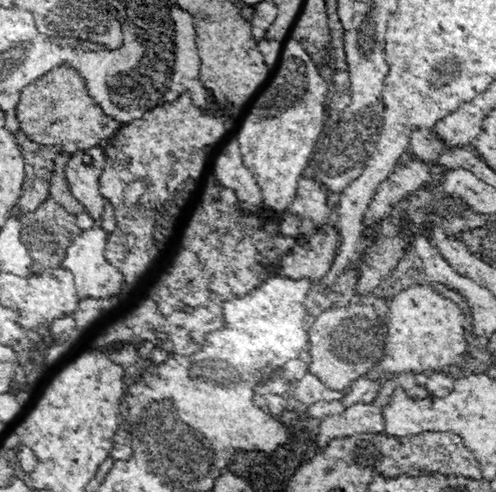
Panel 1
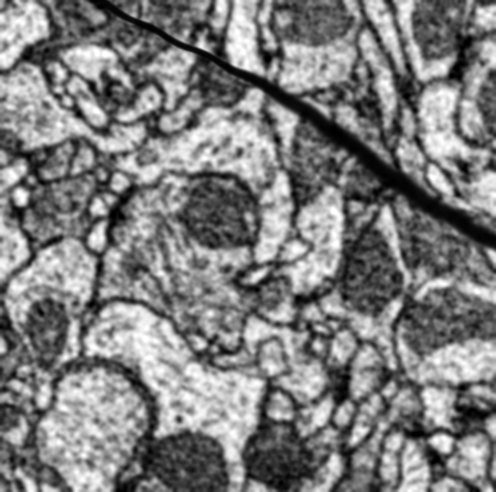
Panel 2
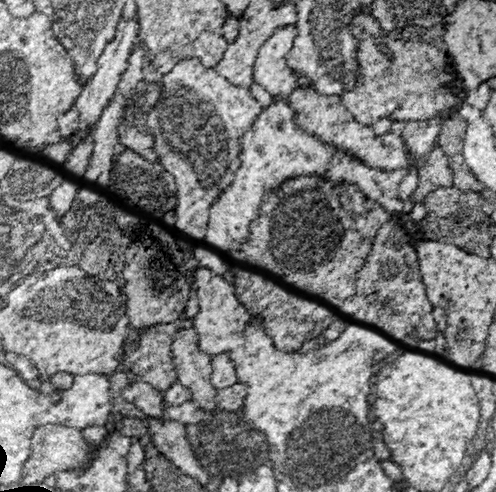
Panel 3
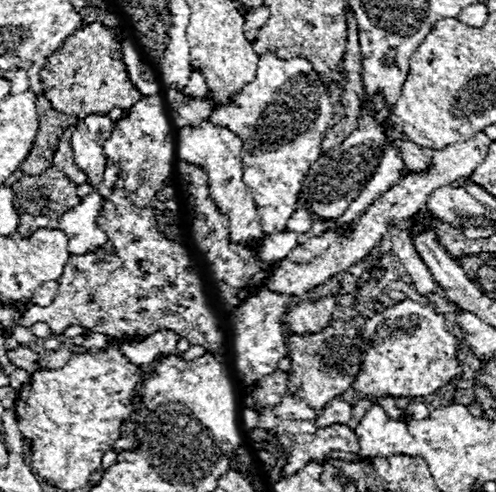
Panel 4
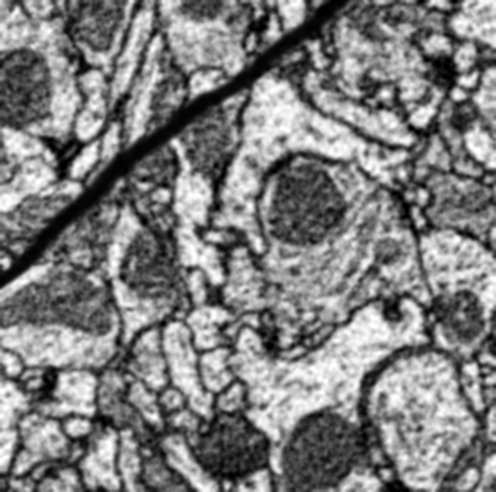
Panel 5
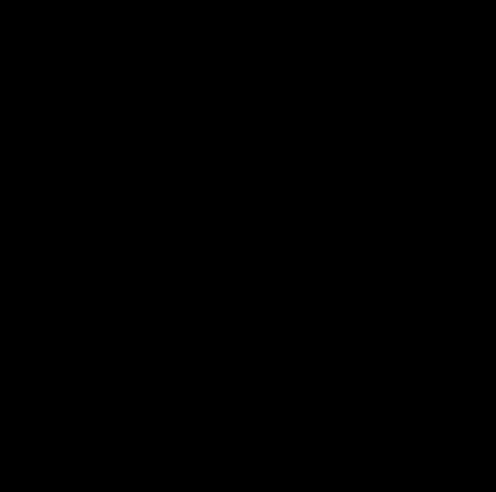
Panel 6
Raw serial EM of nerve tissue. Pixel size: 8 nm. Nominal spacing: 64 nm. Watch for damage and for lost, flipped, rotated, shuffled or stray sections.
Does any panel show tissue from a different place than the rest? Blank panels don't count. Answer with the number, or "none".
none

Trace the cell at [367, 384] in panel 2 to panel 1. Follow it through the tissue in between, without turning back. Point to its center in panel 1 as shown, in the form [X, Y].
[346, 343]

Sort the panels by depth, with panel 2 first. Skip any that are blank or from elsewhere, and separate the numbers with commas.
2, 5, 3, 4, 1

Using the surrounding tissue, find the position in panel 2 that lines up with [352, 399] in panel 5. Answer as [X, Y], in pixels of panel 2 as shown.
[164, 411]

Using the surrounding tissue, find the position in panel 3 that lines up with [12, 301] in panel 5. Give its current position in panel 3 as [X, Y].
[25, 303]

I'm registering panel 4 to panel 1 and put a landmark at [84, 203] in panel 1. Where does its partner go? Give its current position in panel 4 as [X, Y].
[88, 173]

